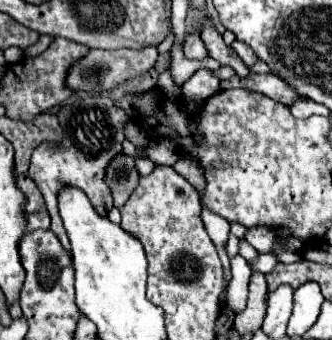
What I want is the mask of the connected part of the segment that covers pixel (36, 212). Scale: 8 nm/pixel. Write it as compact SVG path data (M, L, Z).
M28 174L18 176L18 186L28 198L28 206L26 206L28 228L26 228L26 232L28 230L38 230L38 228L50 228L50 216L48 216L48 210L44 206L44 200L42 200L42 194L40 194L38 186L30 180Z

